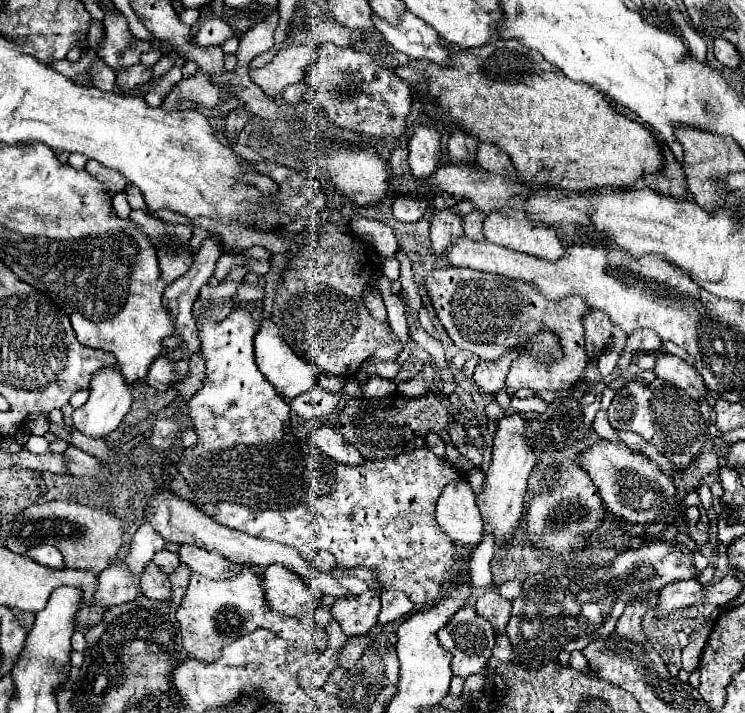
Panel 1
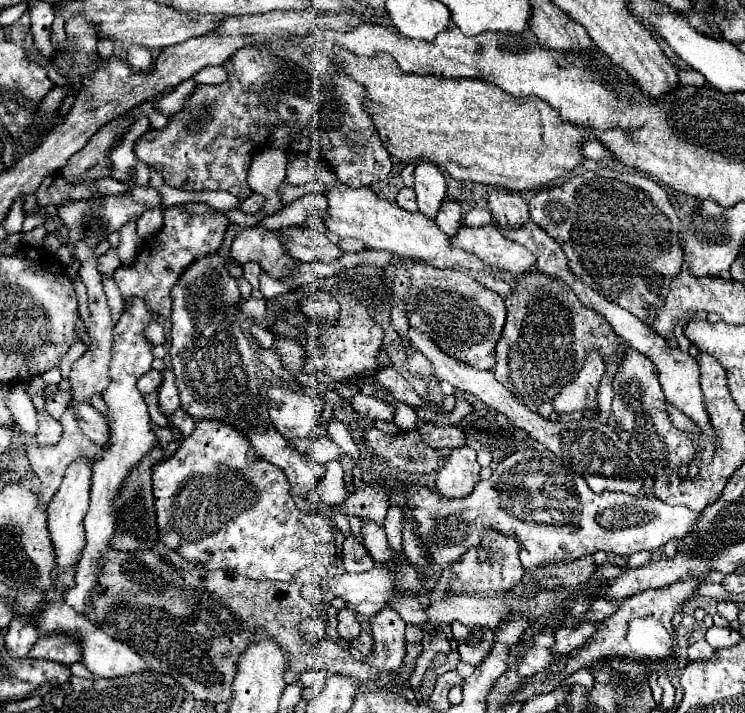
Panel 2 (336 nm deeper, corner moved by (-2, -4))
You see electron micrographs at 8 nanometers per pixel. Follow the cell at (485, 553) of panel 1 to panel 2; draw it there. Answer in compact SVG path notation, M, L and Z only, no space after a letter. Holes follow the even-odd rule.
M460 622L452 624L452 636L458 642L458 652L460 660L468 662L472 666L482 664L484 656L492 650L492 640L494 632L488 628L468 628Z

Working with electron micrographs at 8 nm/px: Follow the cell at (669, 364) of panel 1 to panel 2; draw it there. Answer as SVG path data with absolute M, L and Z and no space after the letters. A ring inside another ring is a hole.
M536 270L526 272L512 286L512 292L506 296L506 310L508 316L496 346L496 366L492 372L528 408L554 400L560 388L572 380L574 370L582 370L590 350L596 348L602 358L616 358L618 362L626 352L624 340L614 334L604 316L584 308L568 284L560 284L560 280L552 280L552 276Z

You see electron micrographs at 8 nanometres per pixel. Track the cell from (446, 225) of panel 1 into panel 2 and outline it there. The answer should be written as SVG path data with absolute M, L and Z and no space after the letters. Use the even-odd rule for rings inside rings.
M444 198L442 206L440 206L440 212L438 212L438 216L436 216L436 224L438 224L448 236L454 236L454 228L460 226L462 216L464 216L464 212L462 212L460 202L456 202L456 200L452 200L452 198Z

